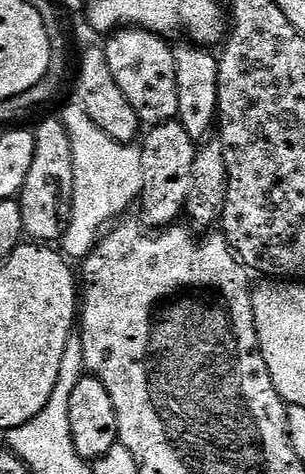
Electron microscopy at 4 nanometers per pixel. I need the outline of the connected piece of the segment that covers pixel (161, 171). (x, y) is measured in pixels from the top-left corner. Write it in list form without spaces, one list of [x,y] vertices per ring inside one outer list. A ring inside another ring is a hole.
[[[178,121],[156,123],[150,128],[151,131],[142,136],[141,139],[141,169],[143,170],[143,194],[139,206],[143,211],[142,220],[153,229],[162,229],[172,226],[182,213],[186,210],[187,198],[189,197],[189,184],[193,174],[193,157],[197,140],[189,137],[182,124]]]

